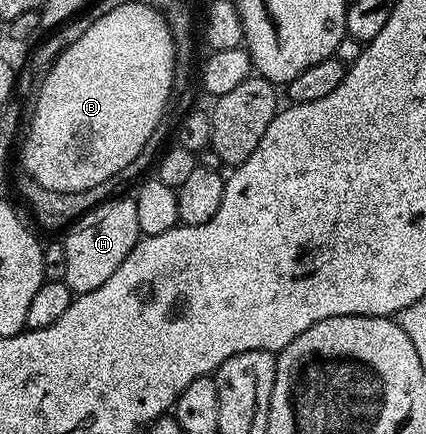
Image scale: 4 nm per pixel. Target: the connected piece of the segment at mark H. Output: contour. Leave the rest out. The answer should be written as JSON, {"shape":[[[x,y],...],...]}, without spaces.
{"shape":[[[113,196],[97,204],[93,210],[73,222],[63,235],[66,248],[66,276],[64,283],[72,289],[73,295],[94,292],[94,288],[102,288],[114,272],[118,272],[118,264],[130,256],[130,252],[140,241],[142,235],[138,228],[138,208],[131,197]]]}

